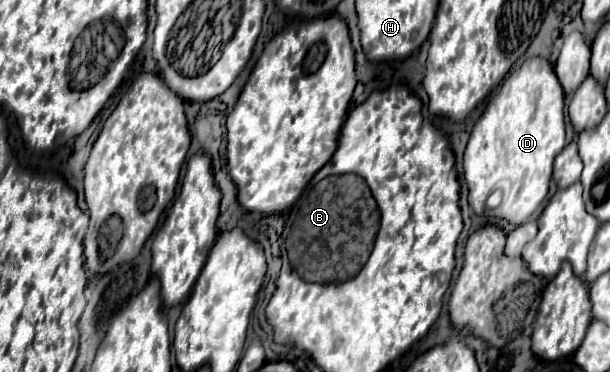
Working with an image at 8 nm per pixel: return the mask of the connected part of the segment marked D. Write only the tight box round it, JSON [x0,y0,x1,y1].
[463,57,565,225]

